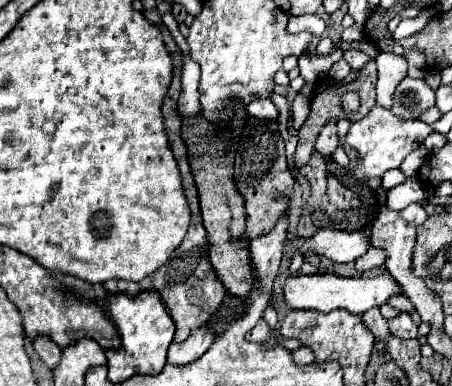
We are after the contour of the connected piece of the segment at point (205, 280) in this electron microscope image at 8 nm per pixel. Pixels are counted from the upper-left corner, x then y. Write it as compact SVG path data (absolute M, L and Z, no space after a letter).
M160 25L162 33L164 33L164 41L166 41L166 47L170 49L172 53L172 59L174 59L174 79L172 79L172 85L170 85L170 91L164 99L164 105L162 105L162 113L164 113L164 125L166 125L166 133L168 133L168 139L170 139L170 147L176 155L176 161L178 161L178 167L182 171L182 187L184 187L184 193L188 197L188 203L190 203L190 209L192 209L192 223L190 223L190 229L188 229L188 235L184 237L182 245L172 253L172 257L158 269L154 271L148 279L142 279L140 283L134 283L134 281L120 281L120 279L110 279L104 283L104 287L110 291L110 293L126 293L128 297L136 297L138 293L142 291L156 291L164 303L164 307L168 309L174 325L176 325L176 335L174 335L174 341L180 343L180 341L186 341L190 337L190 333L194 329L200 329L208 323L208 319L212 317L212 313L222 305L222 299L226 297L226 291L224 291L224 285L220 283L220 279L216 277L214 273L214 267L208 259L208 251L210 251L210 243L208 243L208 237L206 237L206 229L202 225L202 215L200 215L200 205L198 205L198 191L196 191L196 185L194 185L194 177L190 173L190 165L188 165L188 157L186 157L186 145L180 137L180 129L182 129L182 121L178 119L178 97L180 97L180 63L182 63L182 53L178 49L178 45L174 43L174 39L170 37L168 29L164 25Z

